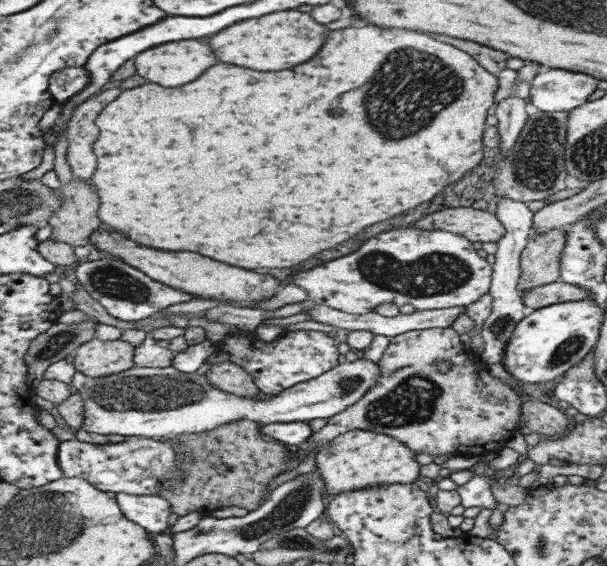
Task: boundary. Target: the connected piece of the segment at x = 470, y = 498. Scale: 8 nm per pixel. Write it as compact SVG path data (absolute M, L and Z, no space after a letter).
M498 474L494 476L474 475L464 485L457 486L454 491L458 494L460 504L464 508L495 509L497 502L492 496L489 484L496 479L500 480Z

